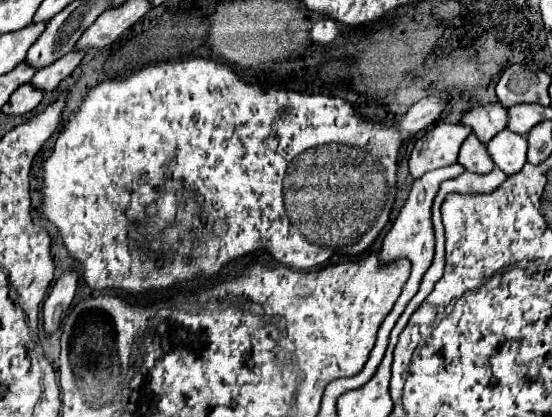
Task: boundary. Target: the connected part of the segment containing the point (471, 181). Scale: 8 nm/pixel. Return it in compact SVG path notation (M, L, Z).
M494 169L488 175L476 175L476 173L466 171L454 179L444 181L440 185L440 191L438 191L434 205L432 205L432 223L434 223L436 237L440 237L444 233L442 223L440 223L440 205L446 199L446 195L450 195L450 193L492 193L504 179L506 179L504 173Z

